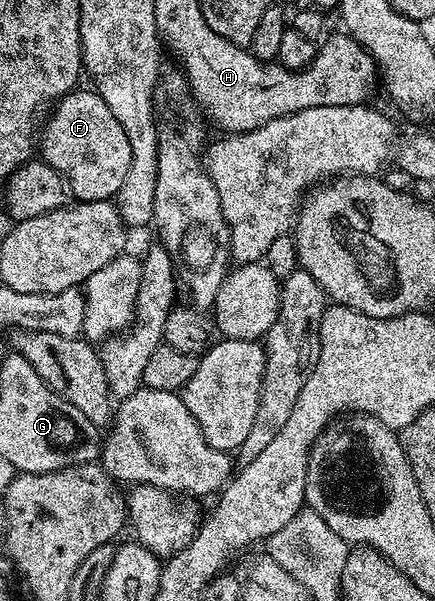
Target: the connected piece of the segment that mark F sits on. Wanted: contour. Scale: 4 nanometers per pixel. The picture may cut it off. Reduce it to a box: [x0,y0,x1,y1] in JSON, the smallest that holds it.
[37,88,129,202]

